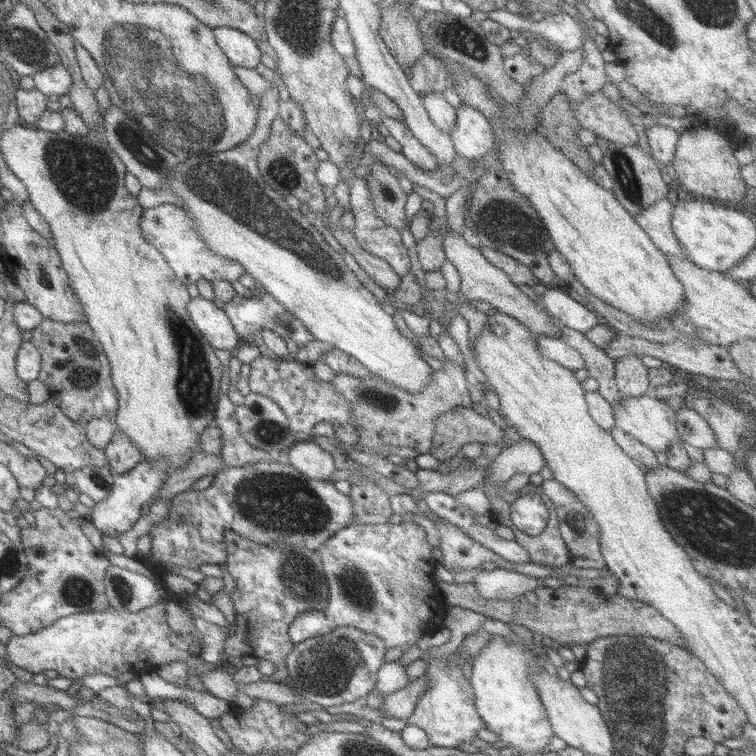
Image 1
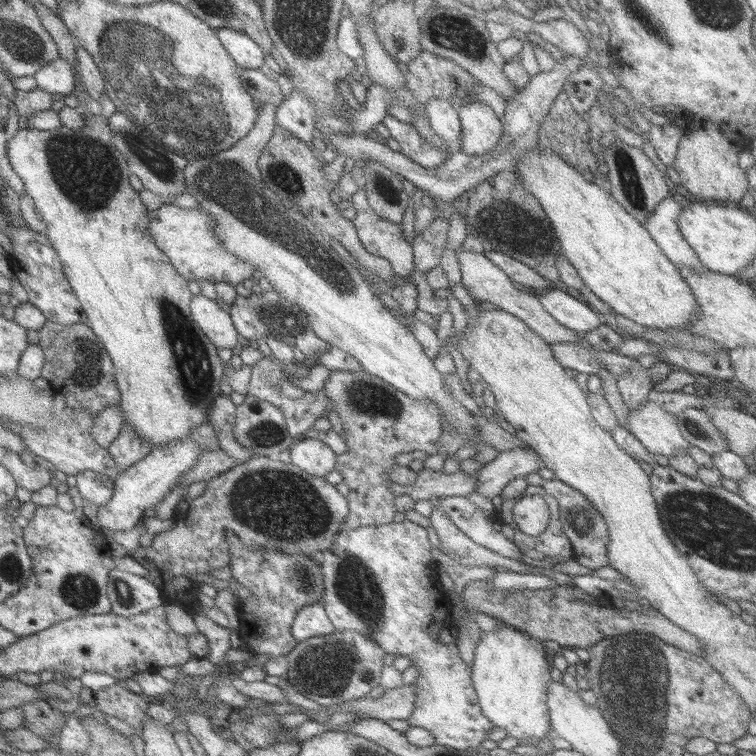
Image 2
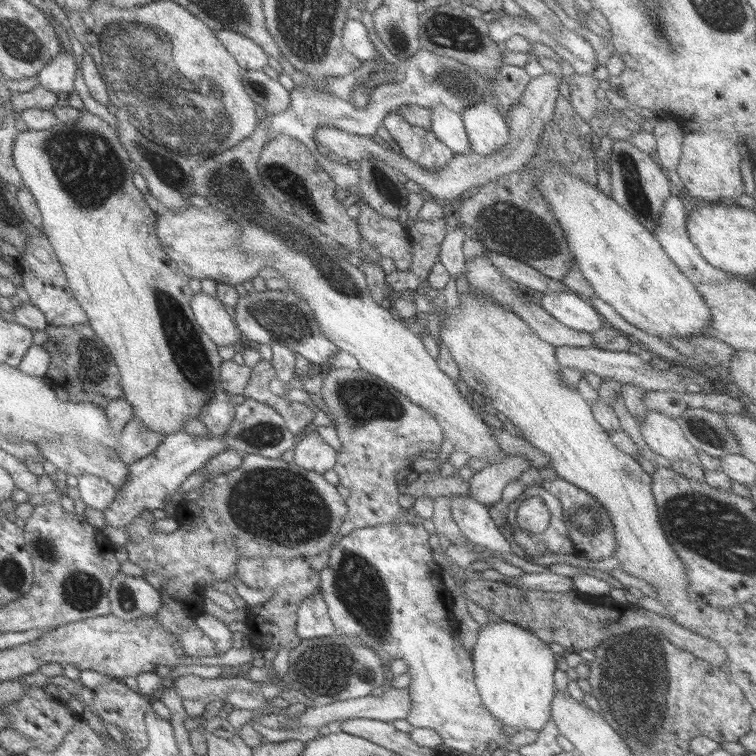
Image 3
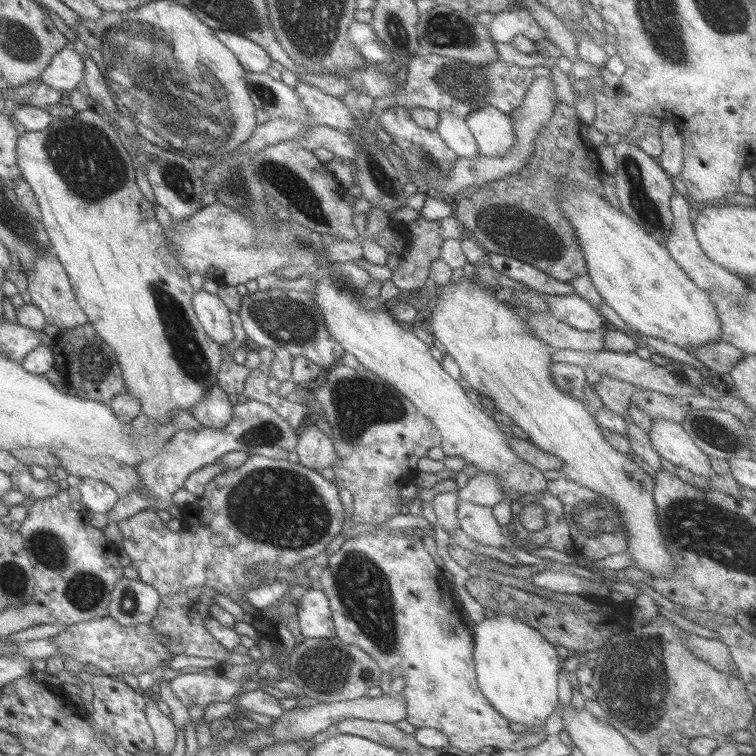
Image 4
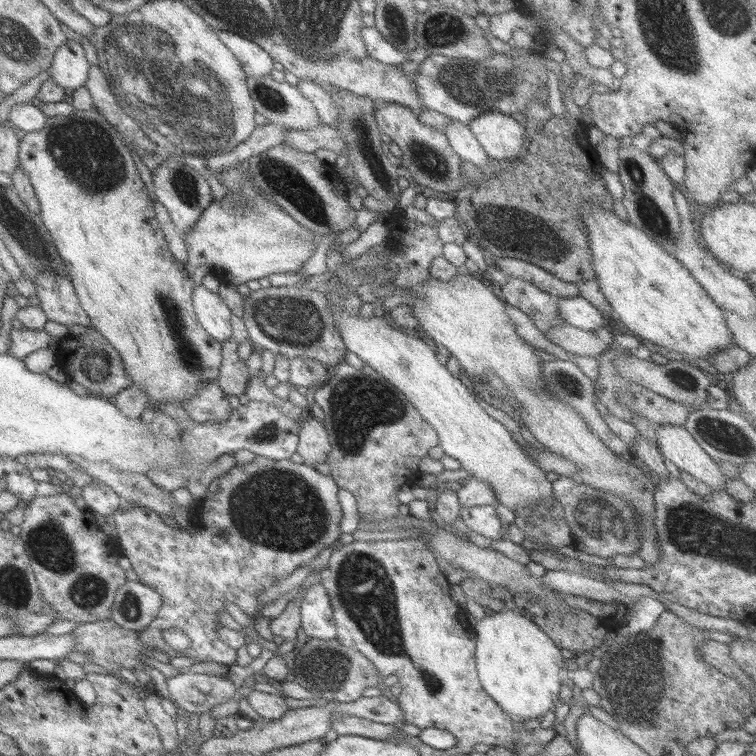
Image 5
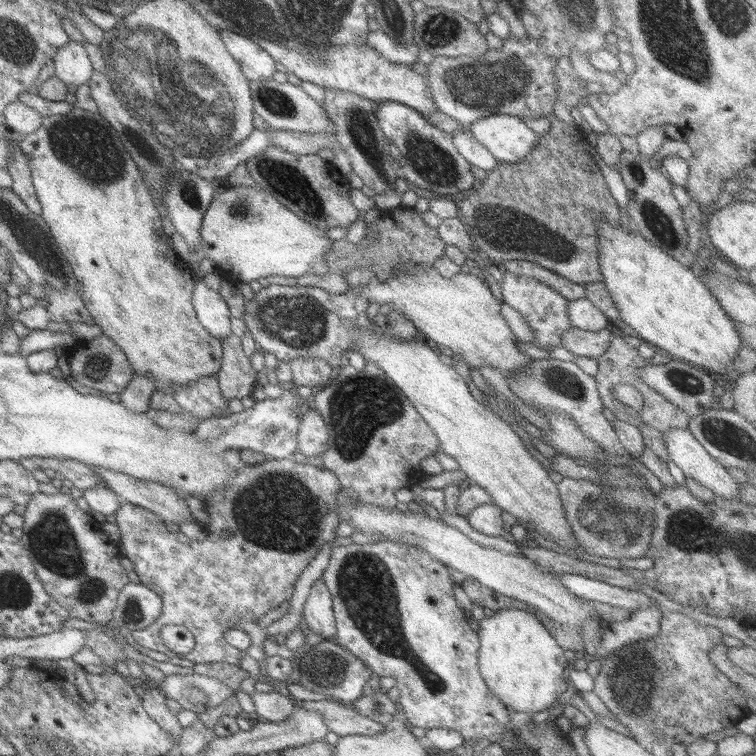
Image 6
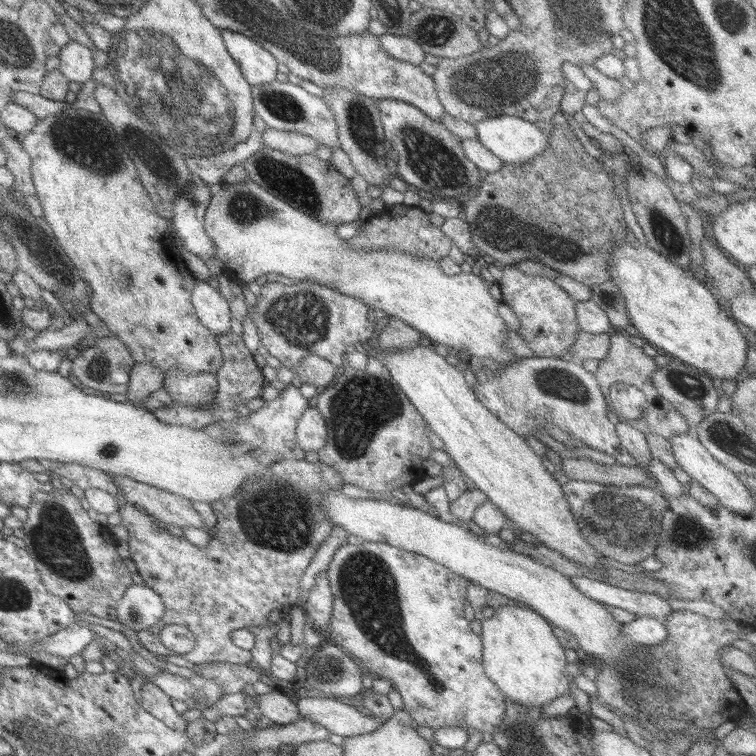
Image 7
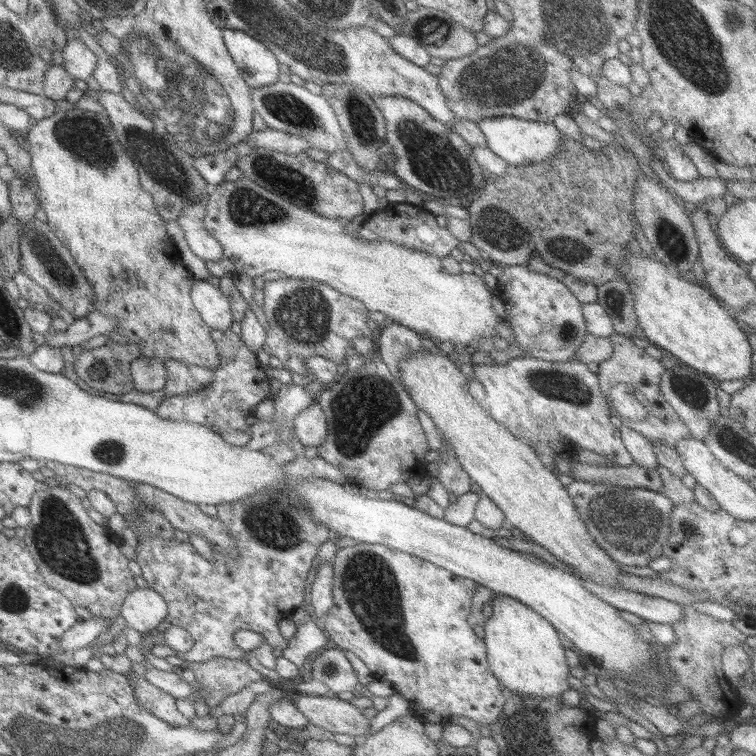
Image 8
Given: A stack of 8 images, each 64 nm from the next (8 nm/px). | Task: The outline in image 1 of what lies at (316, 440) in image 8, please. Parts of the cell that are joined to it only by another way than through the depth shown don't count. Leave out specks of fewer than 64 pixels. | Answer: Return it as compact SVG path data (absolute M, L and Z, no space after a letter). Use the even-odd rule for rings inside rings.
M312 439L296 441L286 451L289 466L309 480L329 481L336 470L331 454Z

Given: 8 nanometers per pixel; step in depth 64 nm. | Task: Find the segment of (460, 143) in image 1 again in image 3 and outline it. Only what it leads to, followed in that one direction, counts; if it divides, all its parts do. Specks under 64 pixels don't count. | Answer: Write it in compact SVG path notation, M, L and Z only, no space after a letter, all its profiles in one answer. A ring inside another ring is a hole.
M486 102L472 104L460 112L469 151L480 155L501 150L509 139L503 116Z

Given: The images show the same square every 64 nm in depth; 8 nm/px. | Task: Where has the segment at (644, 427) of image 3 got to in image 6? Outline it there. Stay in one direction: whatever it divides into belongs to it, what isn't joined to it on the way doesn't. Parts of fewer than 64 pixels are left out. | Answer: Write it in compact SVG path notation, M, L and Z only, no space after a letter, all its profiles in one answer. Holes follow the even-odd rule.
M672 428L662 433L662 439L668 458L686 478L711 490L716 498L737 501L739 485L687 429Z

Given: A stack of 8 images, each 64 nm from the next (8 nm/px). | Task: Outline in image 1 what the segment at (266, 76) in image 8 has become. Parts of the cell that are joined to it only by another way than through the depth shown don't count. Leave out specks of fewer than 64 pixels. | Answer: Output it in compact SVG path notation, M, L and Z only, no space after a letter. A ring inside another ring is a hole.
M213 29L213 40L223 56L234 66L251 70L260 63L260 52L255 42L237 30Z

